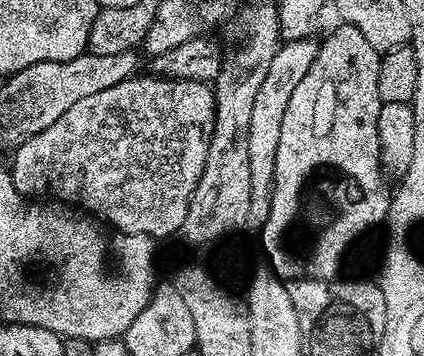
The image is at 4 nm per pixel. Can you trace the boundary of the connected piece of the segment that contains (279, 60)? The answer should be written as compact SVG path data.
M300 38L297 42L284 42L280 51L270 60L262 85L258 88L258 97L254 100L254 109L250 115L250 132L246 136L246 152L250 152L250 184L253 195L261 194L264 200L272 197L272 173L274 160L278 152L278 139L282 133L282 116L286 116L286 104L294 88L298 88L302 76L310 70L310 64L316 55L317 43L312 38Z

